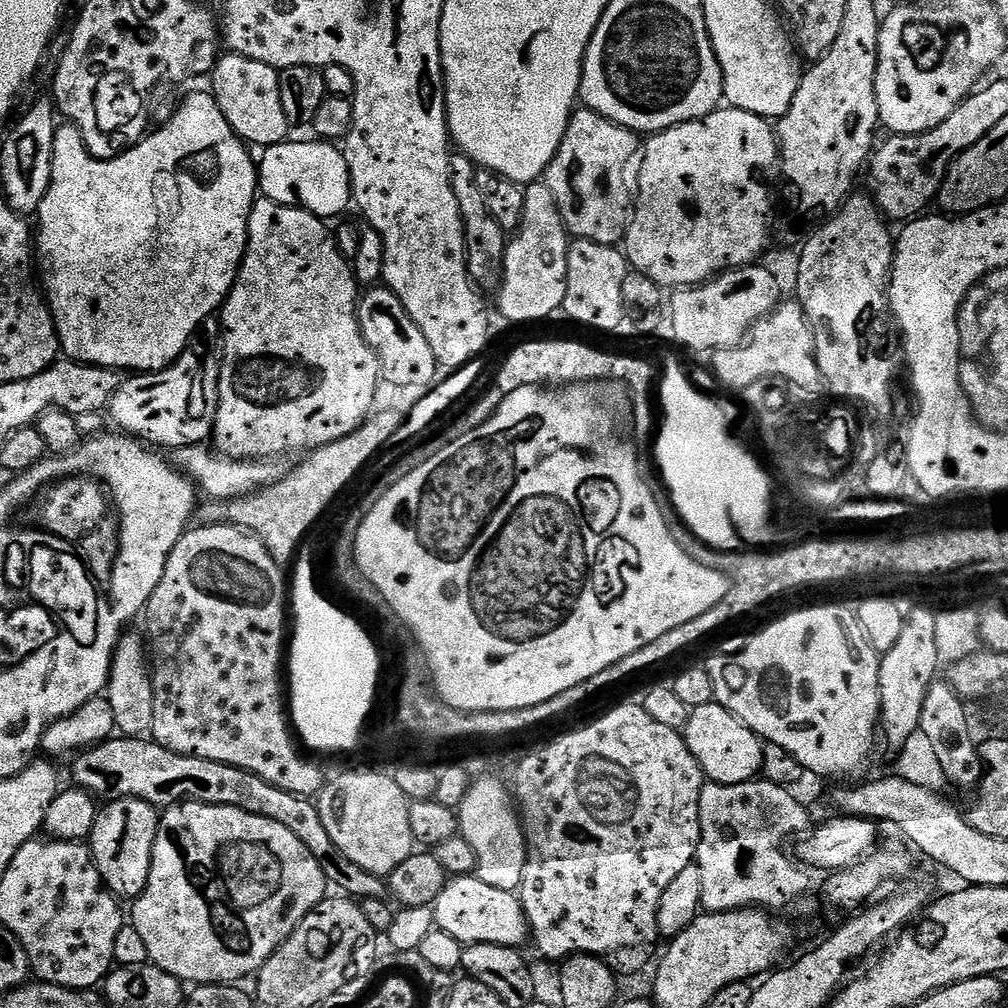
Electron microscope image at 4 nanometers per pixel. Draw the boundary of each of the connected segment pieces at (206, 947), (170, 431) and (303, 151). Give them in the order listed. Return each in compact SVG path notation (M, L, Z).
M181 802L163 809L160 816L160 825L154 838L154 850L152 851L152 861L150 862L150 878L144 887L144 893L136 897L131 905L130 912L131 927L138 930L138 935L142 937L142 943L146 946L146 954L149 961L161 968L166 974L175 976L181 982L193 980L191 983L196 986L205 984L226 984L240 982L243 976L251 977L259 973L259 970L274 953L290 938L293 930L300 925L302 918L313 908L320 905L325 899L330 885L328 879L322 874L320 862L286 830L286 826L278 826L270 818L262 818L258 814L246 814L246 810L238 810L230 806L214 806L213 804L194 804L191 802Z
M207 330L201 331L173 364L157 372L141 372L129 375L129 380L121 379L118 390L108 399L107 419L109 416L123 435L160 450L204 444L216 421L216 406L204 381L203 348L211 340Z
M309 138L310 140L289 139L283 144L275 144L263 149L258 160L258 188L263 199L273 200L275 204L291 204L305 208L310 214L321 218L328 216L340 216L347 210L348 204L353 203L352 179L348 163L343 151L335 143L319 138Z

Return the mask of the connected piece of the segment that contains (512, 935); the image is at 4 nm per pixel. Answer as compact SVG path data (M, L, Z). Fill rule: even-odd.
M453 876L445 883L435 904L431 905L432 919L441 932L469 944L497 944L507 948L520 948L530 940L528 919L520 905L516 892L498 890L498 886L486 886L479 876Z

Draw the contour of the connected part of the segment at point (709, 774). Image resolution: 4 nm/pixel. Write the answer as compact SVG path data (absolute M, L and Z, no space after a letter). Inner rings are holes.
M713 702L691 709L682 735L690 754L694 754L698 766L711 783L744 784L761 775L763 745L760 737L720 704Z

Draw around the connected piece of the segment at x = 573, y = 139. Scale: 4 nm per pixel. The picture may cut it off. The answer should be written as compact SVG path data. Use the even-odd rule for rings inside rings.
M586 107L573 111L566 134L560 143L556 157L550 162L546 173L546 185L554 196L557 210L561 214L564 227L573 237L593 240L599 244L619 245L628 231L630 219L630 184L624 181L624 167L638 152L637 133L631 132L602 114L591 112Z

